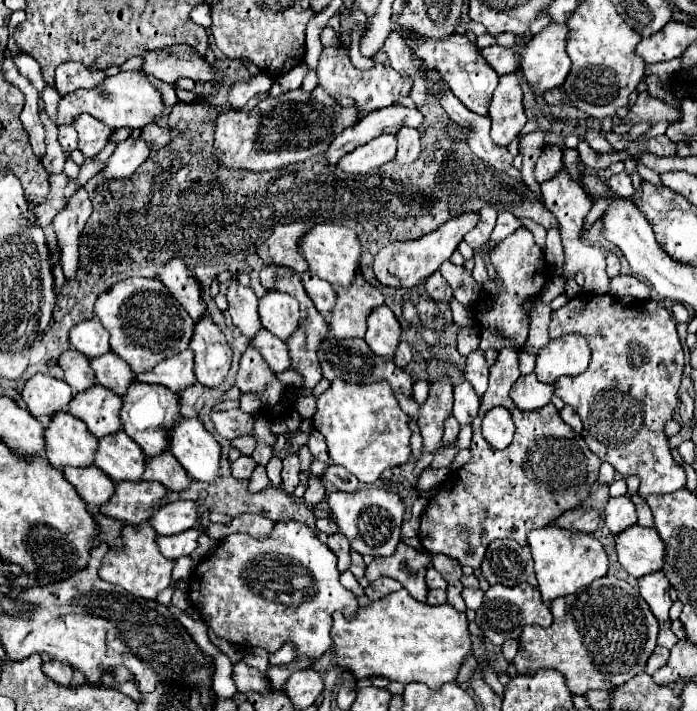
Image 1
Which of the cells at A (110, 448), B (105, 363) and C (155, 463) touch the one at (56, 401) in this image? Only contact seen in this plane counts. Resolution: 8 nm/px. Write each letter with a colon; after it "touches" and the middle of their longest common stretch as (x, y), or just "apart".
A: apart
B: apart
C: apart

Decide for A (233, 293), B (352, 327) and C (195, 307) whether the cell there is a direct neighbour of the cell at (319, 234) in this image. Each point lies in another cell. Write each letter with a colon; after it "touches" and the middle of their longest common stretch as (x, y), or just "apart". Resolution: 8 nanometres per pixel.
A: apart
B: touches (351, 282)
C: apart

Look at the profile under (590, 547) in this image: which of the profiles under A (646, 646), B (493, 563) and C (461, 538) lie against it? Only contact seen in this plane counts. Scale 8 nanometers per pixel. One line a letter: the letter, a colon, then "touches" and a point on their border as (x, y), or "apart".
A: touches (578, 589)
B: touches (533, 564)
C: touches (536, 528)

